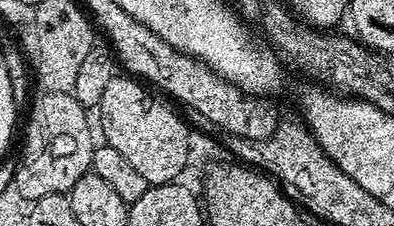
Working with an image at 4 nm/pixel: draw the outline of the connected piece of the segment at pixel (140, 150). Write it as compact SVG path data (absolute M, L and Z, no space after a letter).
M116 77L112 84L108 84L104 100L100 100L96 110L102 113L105 145L116 148L116 152L125 156L151 186L159 186L183 177L182 169L187 168L190 161L189 136L192 130L182 123L181 116L173 110L175 107L169 101L163 100L157 93L149 94L145 89L150 91L137 77Z

